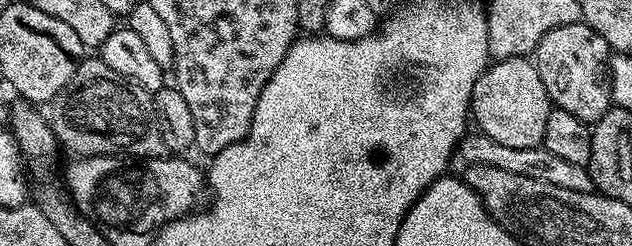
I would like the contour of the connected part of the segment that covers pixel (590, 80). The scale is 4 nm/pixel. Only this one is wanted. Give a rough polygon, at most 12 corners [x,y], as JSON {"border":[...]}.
{"border":[[557,26],[533,63],[552,105],[593,126],[613,106],[613,49]]}

